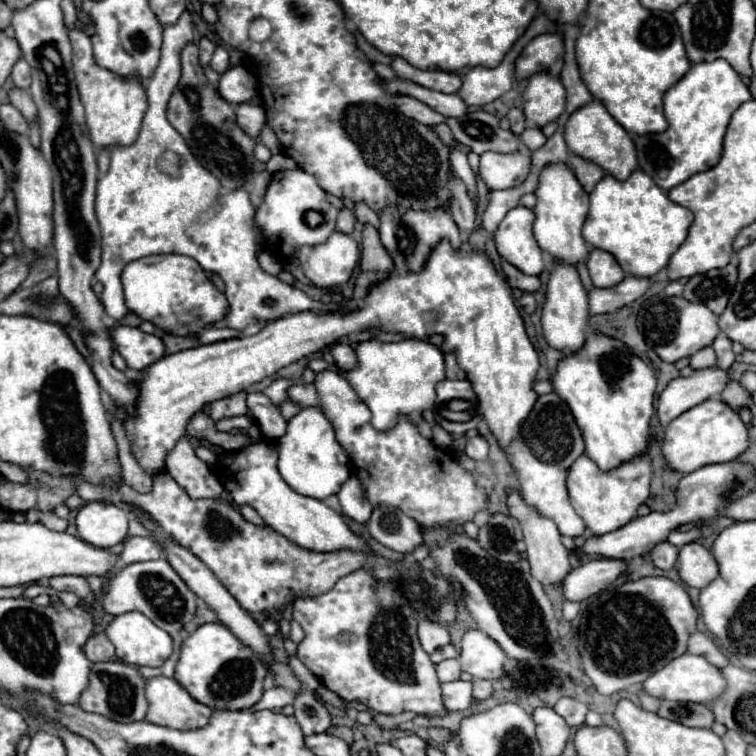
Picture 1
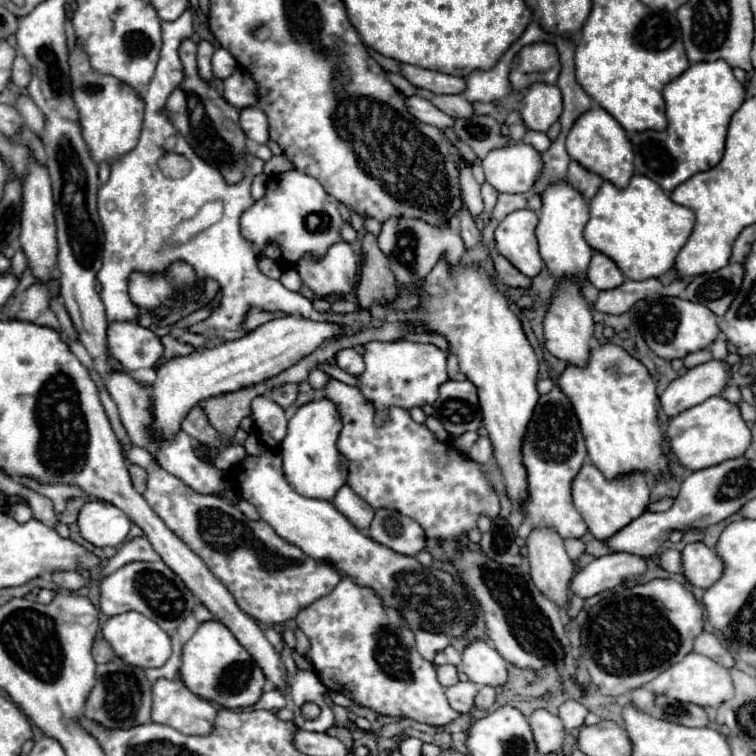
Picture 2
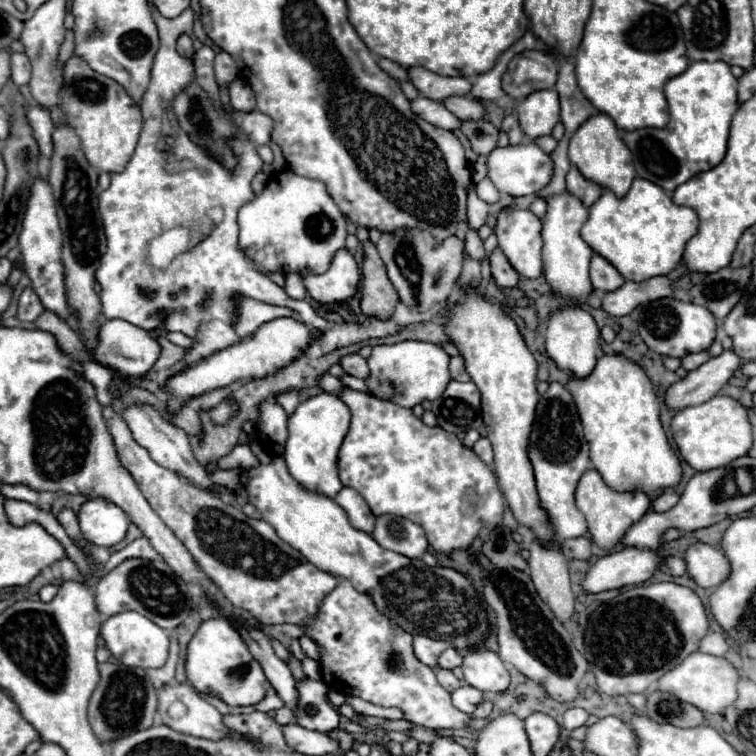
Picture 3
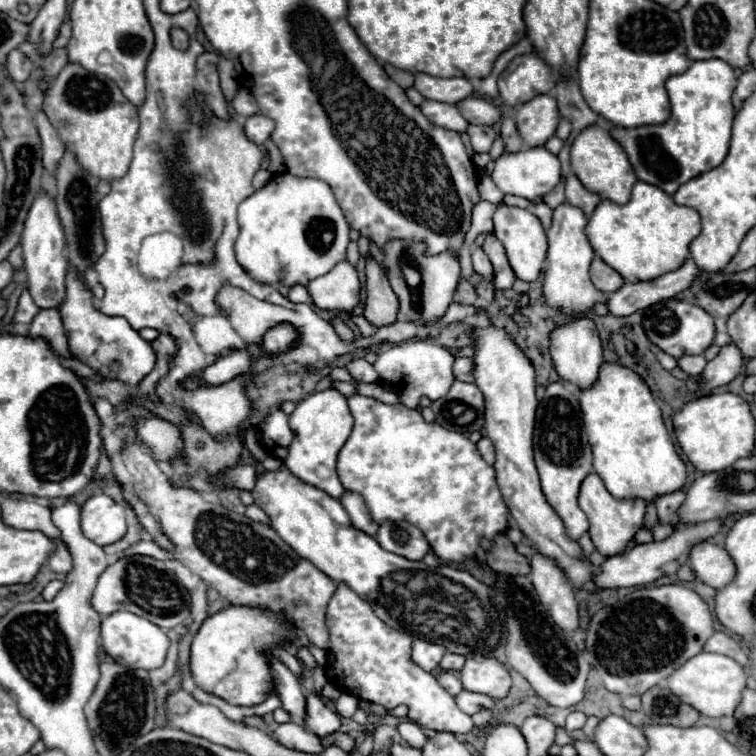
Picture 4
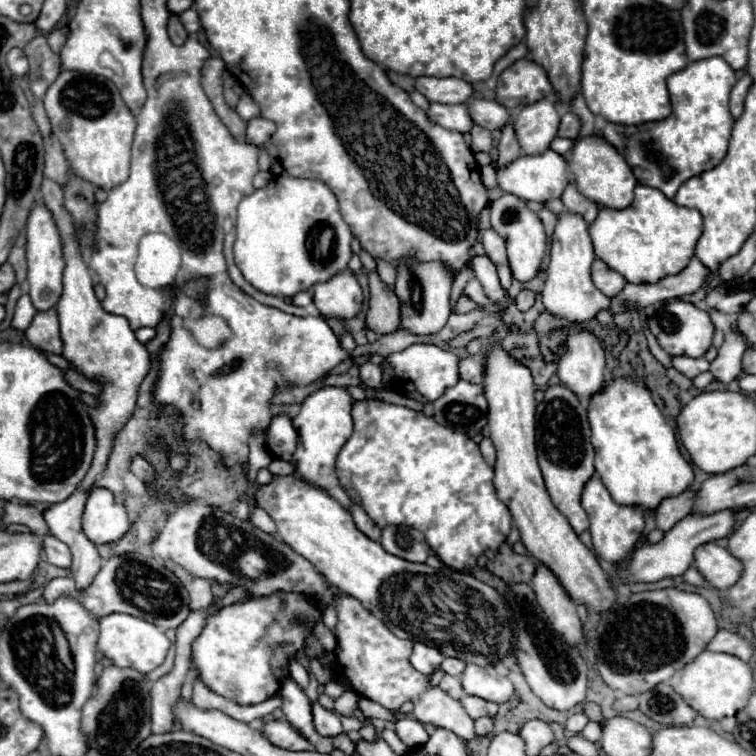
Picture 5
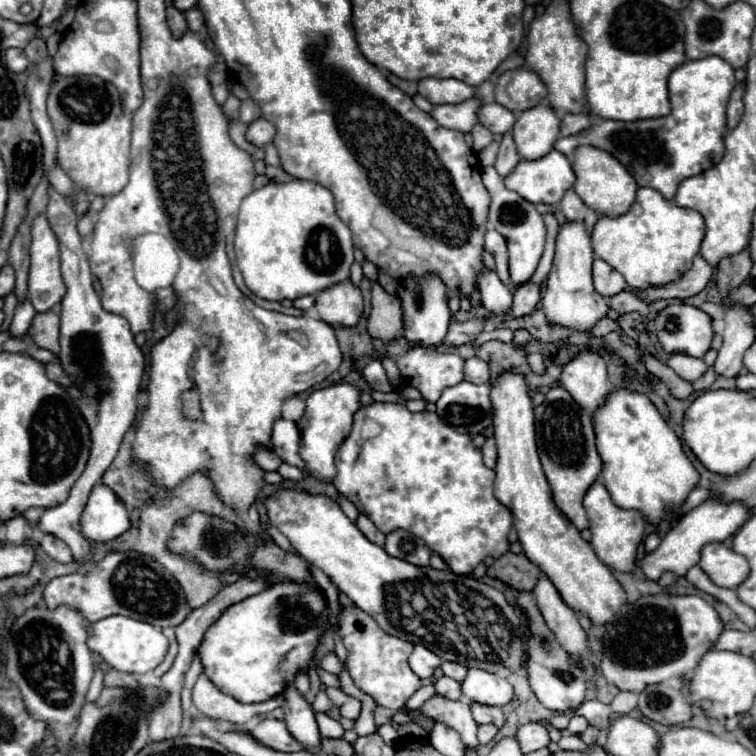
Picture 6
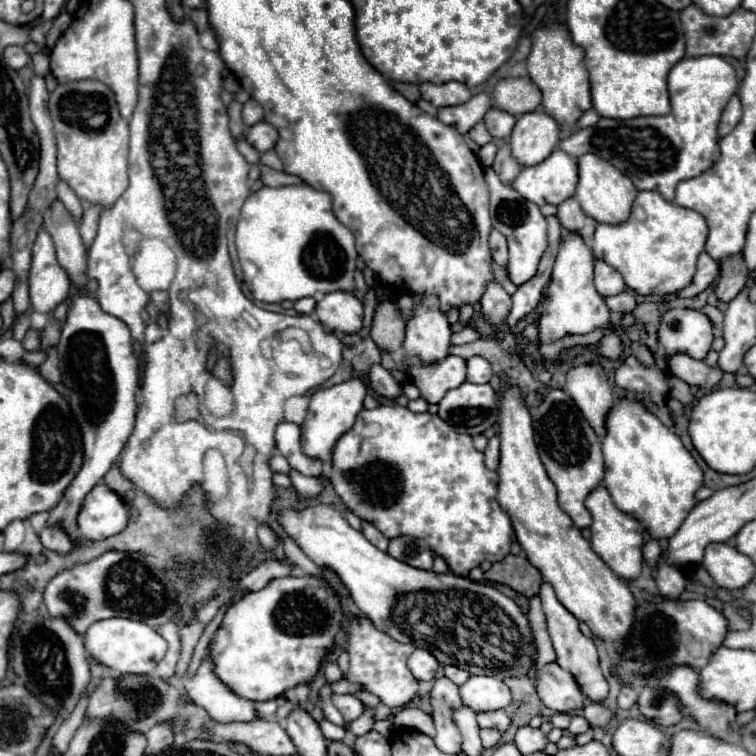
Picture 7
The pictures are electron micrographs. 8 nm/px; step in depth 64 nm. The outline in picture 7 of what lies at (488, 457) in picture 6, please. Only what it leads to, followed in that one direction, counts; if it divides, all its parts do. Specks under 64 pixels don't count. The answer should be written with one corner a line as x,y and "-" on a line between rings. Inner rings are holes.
498,436
490,438
488,448
484,450
484,456
486,456
486,466
490,470
496,470
498,468
498,462
500,462
500,438

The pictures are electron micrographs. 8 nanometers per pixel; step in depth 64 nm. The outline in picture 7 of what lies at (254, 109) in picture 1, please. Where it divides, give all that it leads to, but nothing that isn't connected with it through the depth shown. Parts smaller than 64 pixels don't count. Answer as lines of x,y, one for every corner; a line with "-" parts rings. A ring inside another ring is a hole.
258,122
254,124
248,134
246,134
248,144
252,144
260,154
274,150
276,142
278,142
278,132
274,130
274,126
270,126
268,122

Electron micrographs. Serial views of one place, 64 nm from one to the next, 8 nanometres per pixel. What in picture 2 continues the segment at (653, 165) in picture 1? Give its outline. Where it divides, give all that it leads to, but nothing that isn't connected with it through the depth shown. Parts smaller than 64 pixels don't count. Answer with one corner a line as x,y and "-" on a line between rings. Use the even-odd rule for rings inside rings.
696,62
664,86
664,100
668,128
664,132
636,132
630,136
630,142
636,154
638,174
646,174
646,178
670,192
690,176
710,170
722,160
728,122
744,102
744,86
734,78
726,62

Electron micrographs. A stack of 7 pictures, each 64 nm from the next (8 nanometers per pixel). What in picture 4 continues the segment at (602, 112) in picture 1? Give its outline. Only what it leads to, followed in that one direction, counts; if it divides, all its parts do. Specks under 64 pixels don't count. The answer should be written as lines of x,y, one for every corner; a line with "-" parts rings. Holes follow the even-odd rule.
590,126
578,134
570,150
570,166
574,176
586,186
586,190
598,194
600,198
610,198
610,202
618,204
626,204
630,200
630,190
638,180
622,146
618,146
608,130
598,126

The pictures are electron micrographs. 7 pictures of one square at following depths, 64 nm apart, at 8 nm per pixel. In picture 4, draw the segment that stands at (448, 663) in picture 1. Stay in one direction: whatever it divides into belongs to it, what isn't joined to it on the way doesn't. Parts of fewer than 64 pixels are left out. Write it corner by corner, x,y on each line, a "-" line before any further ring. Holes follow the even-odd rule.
442,672
438,674
438,682
452,694
452,696
458,696
462,692
462,682
452,674
452,672

